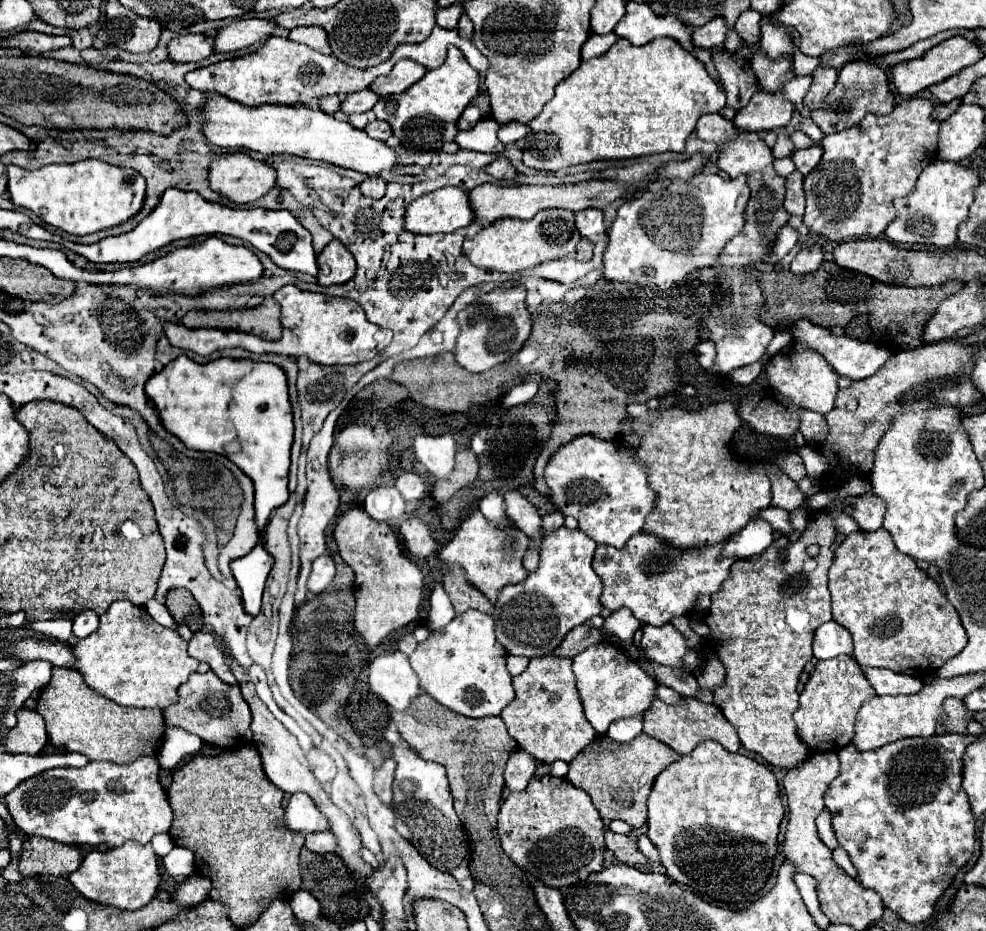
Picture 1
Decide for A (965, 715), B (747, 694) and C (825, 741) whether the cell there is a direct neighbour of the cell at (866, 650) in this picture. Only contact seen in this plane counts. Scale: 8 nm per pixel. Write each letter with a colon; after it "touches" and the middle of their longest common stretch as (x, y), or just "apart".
A: apart
B: touches (828, 587)
C: touches (856, 660)

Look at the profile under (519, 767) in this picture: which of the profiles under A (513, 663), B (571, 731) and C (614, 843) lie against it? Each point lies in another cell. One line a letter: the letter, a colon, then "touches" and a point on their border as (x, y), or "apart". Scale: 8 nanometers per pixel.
A: apart
B: touches (529, 754)
C: apart

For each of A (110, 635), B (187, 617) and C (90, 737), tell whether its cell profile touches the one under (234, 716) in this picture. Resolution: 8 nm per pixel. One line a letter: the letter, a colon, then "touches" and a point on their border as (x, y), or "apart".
A: touches (177, 691)
B: apart
C: touches (162, 720)

